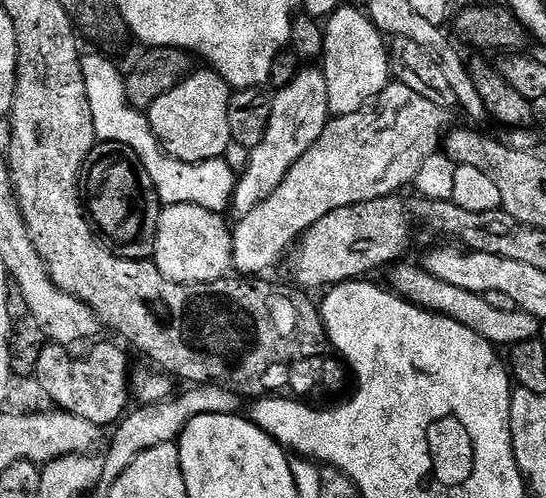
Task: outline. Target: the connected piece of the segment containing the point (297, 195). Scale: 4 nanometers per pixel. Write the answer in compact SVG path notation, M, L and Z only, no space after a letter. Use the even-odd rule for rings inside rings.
M391 81L373 103L364 105L364 109L356 109L356 113L348 113L331 118L327 123L324 133L288 169L286 179L273 193L266 198L252 213L241 216L232 227L234 237L234 266L235 272L246 277L262 277L267 274L269 267L278 263L282 254L285 256L292 245L297 244L320 217L328 217L336 209L344 209L348 205L356 205L364 201L376 201L389 195L398 195L401 187L409 188L413 184L416 173L420 173L420 165L428 157L439 154L444 143L444 132L447 130L447 112L443 108L432 105L428 97L420 97L420 93L412 93L408 85Z

